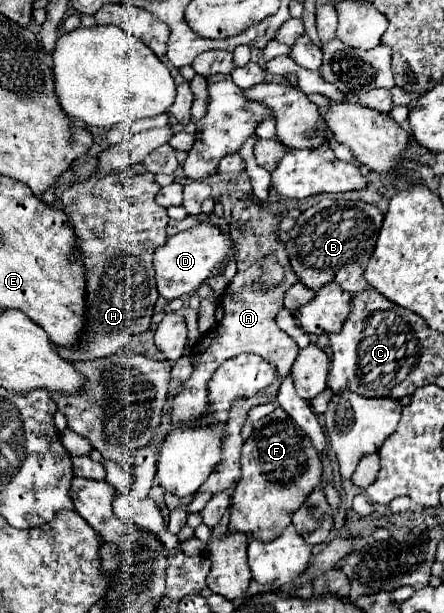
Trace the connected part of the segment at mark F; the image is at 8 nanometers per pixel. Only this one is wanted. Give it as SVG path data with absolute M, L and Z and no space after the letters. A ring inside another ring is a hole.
M277 407L271 415L255 423L255 431L241 451L241 471L239 485L231 495L229 531L251 533L261 541L273 541L277 533L291 525L291 515L321 483L323 465L321 455L315 451L307 435L283 409Z

